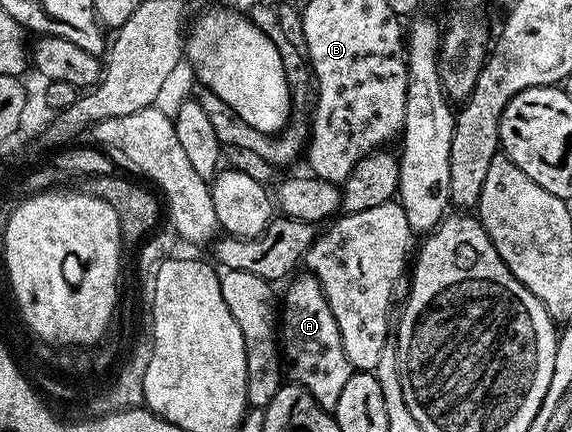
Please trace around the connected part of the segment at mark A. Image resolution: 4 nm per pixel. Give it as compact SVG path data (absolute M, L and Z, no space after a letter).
M299 273L289 279L288 285L290 287L287 288L286 295L282 294L280 298L280 351L285 377L307 390L316 400L316 404L333 411L336 400L340 400L340 391L344 389L344 384L348 384L352 373L350 361L344 352L344 344L340 340L336 316L332 316L332 308L328 308L324 288L320 288L320 280L313 274Z

